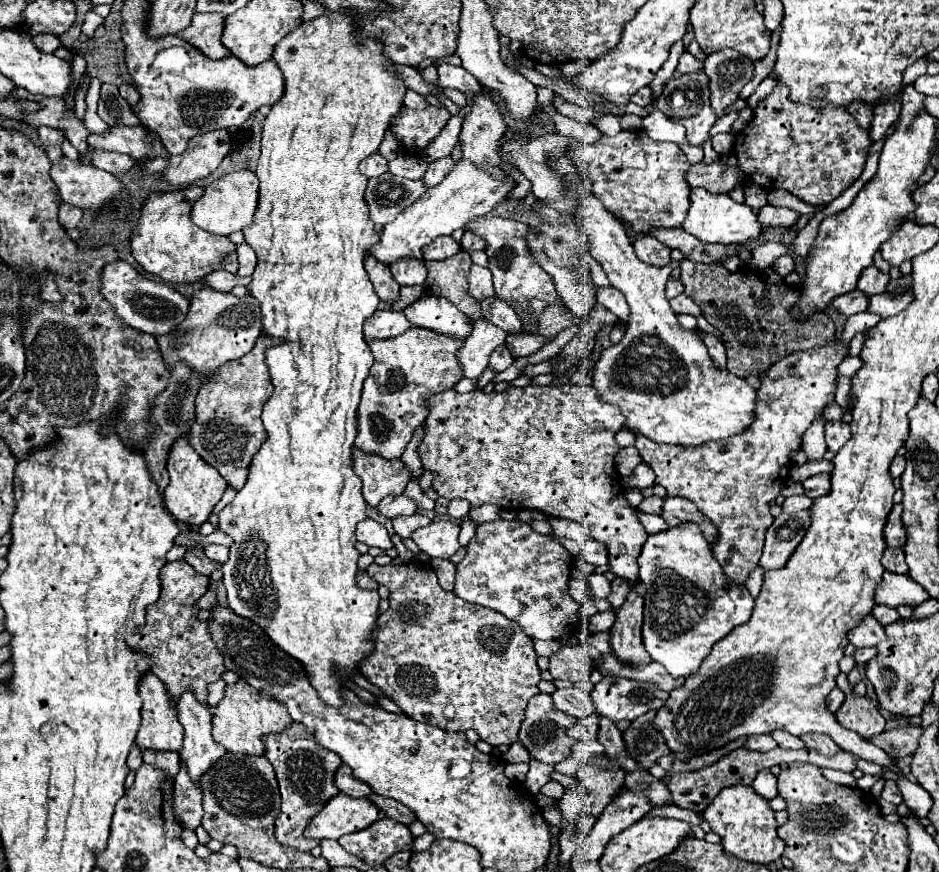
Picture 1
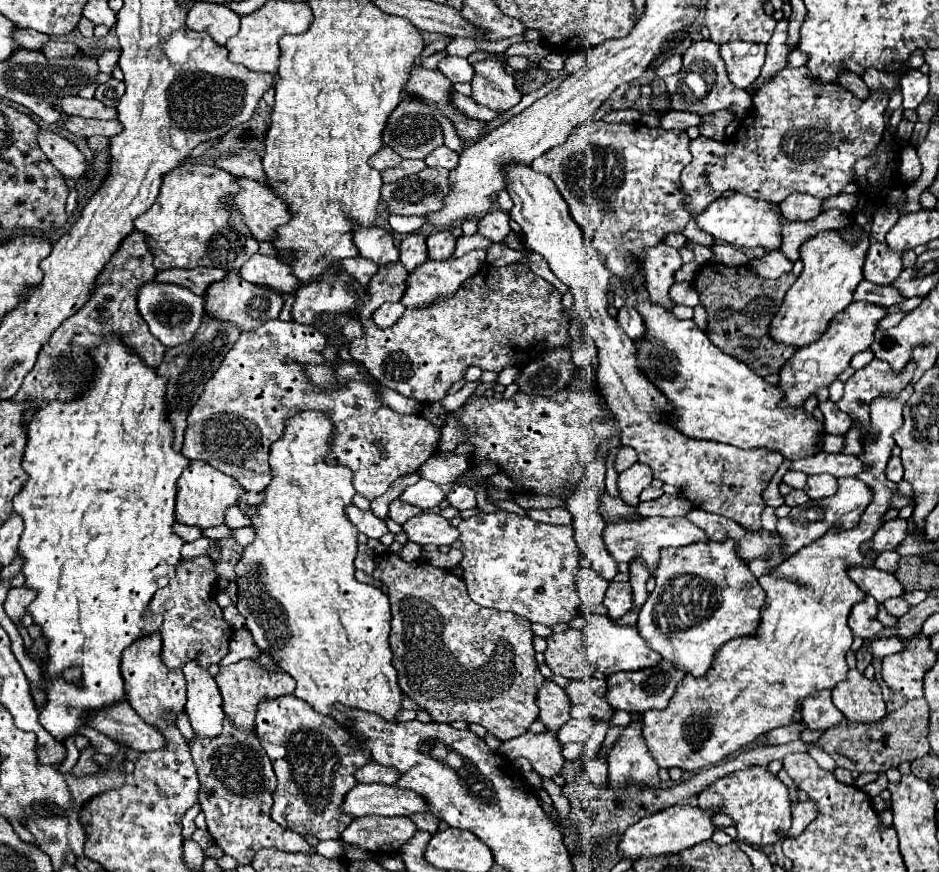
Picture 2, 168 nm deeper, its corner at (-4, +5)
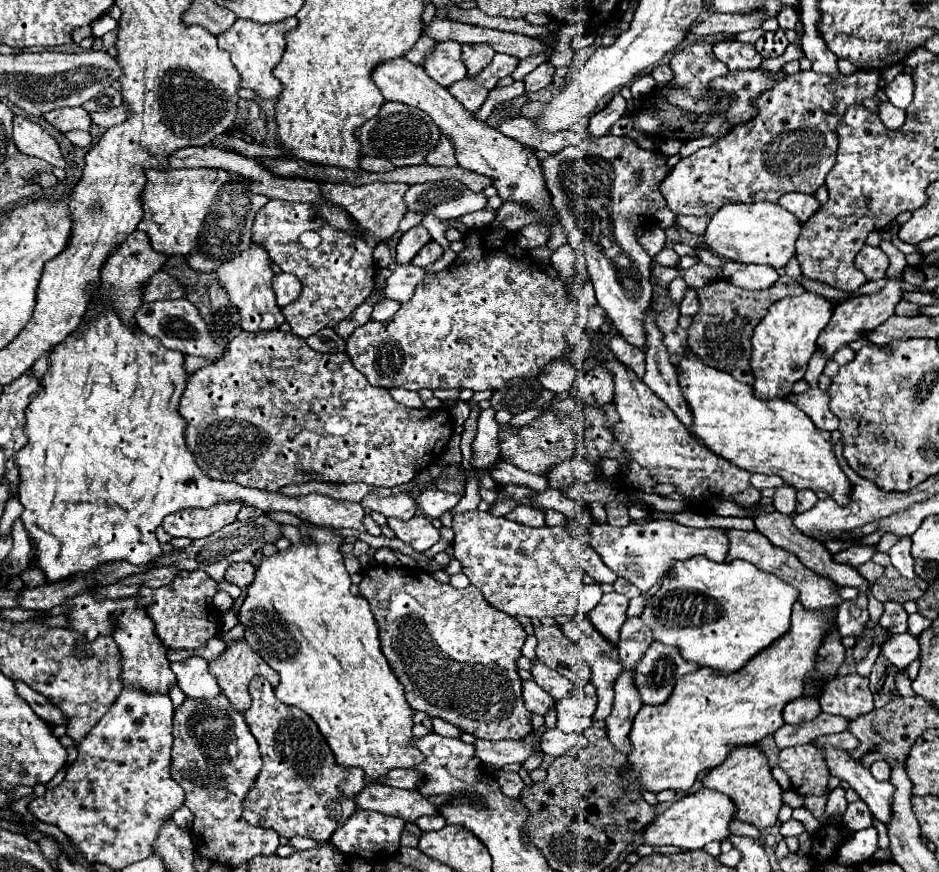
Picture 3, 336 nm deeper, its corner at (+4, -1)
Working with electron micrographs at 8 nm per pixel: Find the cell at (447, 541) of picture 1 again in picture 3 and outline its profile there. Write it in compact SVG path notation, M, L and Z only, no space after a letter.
M413 516L407 522L393 518L393 520L389 520L389 528L395 532L395 536L399 540L409 544L417 552L425 552L427 548L431 548L433 544L437 544L441 540L439 530L425 516Z

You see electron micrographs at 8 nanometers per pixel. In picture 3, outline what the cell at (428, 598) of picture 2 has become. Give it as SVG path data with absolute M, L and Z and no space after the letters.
M375 564L363 570L359 588L361 596L369 600L379 624L381 652L397 680L405 686L405 700L413 710L443 718L483 740L519 740L533 730L531 712L523 706L521 678L517 674L517 660L521 658L521 646L527 638L517 618L489 606L475 586L457 590L437 582L433 574L423 568Z

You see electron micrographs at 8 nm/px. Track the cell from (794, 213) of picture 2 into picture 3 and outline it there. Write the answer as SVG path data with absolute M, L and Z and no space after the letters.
M787 194L777 204L789 210L801 224L805 224L819 210L819 202L815 200L815 196L807 196L807 194Z

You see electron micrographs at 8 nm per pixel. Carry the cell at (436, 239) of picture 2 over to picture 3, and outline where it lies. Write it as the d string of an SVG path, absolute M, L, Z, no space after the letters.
M429 240L427 246L423 246L423 248L419 250L419 254L413 258L411 264L413 264L413 266L421 266L421 268L425 268L425 266L437 262L441 256L443 256L443 248L441 248L441 244L435 242L435 240Z

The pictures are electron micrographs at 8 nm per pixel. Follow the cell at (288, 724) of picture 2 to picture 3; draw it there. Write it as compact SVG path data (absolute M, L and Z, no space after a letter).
M255 676L255 680L251 680L251 684L249 684L249 694L253 696L253 704L243 716L245 716L245 722L251 730L251 734L259 742L263 768L257 776L255 788L249 792L249 796L245 800L243 818L253 826L273 828L279 836L285 836L285 838L305 836L305 838L313 838L319 842L327 842L331 838L331 834L337 830L337 810L339 810L339 824L345 824L351 818L351 814L357 810L355 796L365 786L363 770L361 768L343 768L341 764L337 764L327 740L323 738L323 734L317 728L317 724L303 710L279 702L273 694L271 684L265 678Z

